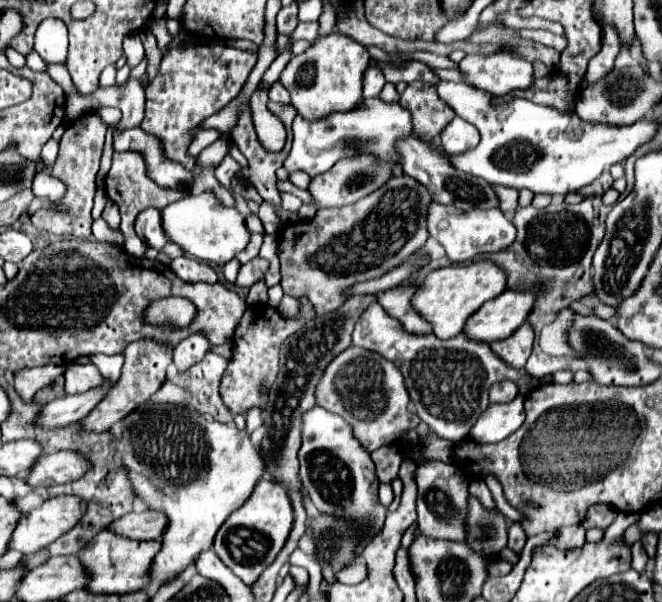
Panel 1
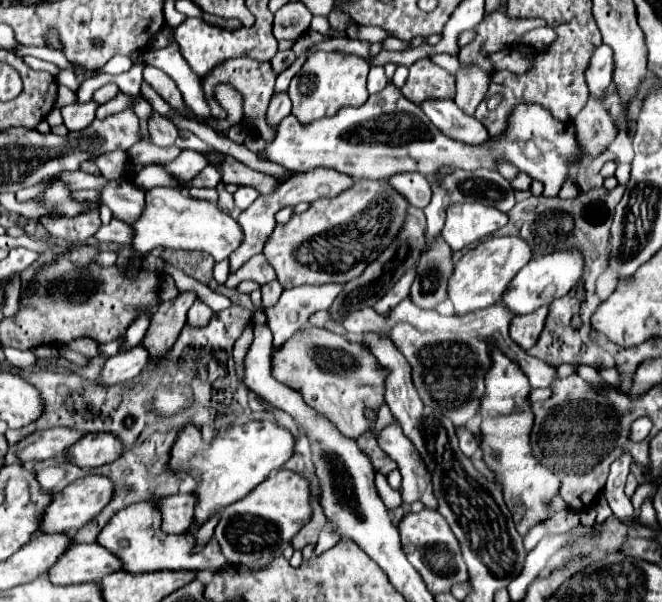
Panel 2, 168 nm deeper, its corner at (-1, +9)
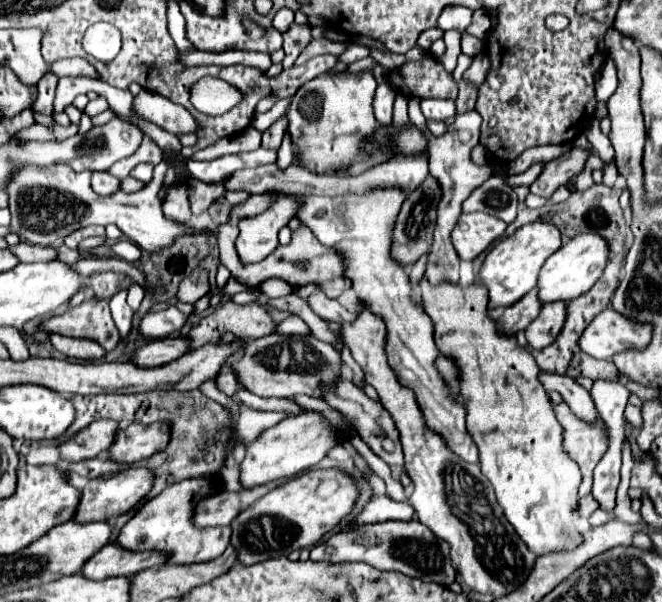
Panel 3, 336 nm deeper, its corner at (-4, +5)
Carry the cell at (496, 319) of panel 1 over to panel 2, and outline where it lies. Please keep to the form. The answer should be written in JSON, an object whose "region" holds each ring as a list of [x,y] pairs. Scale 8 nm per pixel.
{"region":[[[556,251],[550,255],[534,257],[518,271],[514,281],[510,281],[510,289],[506,289],[502,295],[502,305],[506,305],[514,315],[526,315],[542,305],[550,305],[554,299],[566,295],[576,285],[582,269],[584,263],[578,251]]]}

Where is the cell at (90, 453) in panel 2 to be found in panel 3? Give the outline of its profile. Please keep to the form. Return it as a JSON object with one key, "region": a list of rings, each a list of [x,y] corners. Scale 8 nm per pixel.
{"region":[[[131,423],[129,427],[117,431],[115,443],[109,449],[109,453],[113,461],[133,465],[137,461],[151,457],[153,453],[159,453],[161,449],[165,449],[167,443],[169,443],[169,425]]]}

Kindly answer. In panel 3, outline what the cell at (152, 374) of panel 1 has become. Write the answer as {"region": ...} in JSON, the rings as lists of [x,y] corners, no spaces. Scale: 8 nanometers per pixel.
{"region":[[[195,269],[189,277],[185,277],[179,285],[179,301],[181,303],[195,303],[197,299],[201,299],[203,295],[209,293],[209,275],[207,269]]]}

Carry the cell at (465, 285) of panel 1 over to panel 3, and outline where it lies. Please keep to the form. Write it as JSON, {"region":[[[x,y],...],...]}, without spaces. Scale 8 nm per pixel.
{"region":[[[529,223],[497,243],[481,267],[481,283],[489,289],[489,309],[509,307],[537,285],[541,265],[563,245],[561,231],[549,223]]]}

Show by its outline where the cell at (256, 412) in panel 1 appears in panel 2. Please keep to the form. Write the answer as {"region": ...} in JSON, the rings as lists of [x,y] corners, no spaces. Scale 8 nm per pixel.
{"region":[[[322,285],[322,287],[294,287],[282,291],[276,305],[266,309],[268,327],[274,335],[274,349],[284,345],[296,331],[306,327],[308,317],[318,309],[328,309],[328,305],[342,291],[342,285]]]}

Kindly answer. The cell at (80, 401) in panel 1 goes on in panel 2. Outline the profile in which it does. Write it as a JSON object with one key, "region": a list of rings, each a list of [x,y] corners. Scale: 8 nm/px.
{"region":[[[134,347],[128,353],[118,353],[116,357],[110,357],[98,377],[98,385],[116,385],[118,381],[130,381],[134,379],[148,361],[148,353],[142,347]]]}

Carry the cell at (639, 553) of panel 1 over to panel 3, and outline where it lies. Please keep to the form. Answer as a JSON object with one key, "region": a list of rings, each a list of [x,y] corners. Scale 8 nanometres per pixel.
{"region":[[[627,404],[624,411],[624,416],[626,420],[636,427],[641,427],[641,425],[643,425],[641,409],[636,406]]]}

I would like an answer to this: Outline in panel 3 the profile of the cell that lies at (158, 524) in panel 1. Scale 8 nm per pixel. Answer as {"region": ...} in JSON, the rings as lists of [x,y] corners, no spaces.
{"region":[[[217,491],[205,497],[197,505],[195,525],[197,527],[219,527],[229,525],[243,509],[241,493],[237,491]]]}

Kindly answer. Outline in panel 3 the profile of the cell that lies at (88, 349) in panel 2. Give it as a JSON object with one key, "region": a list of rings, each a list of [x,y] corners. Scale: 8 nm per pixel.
{"region":[[[57,335],[53,347],[73,360],[98,360],[105,356],[106,351],[95,341]]]}

